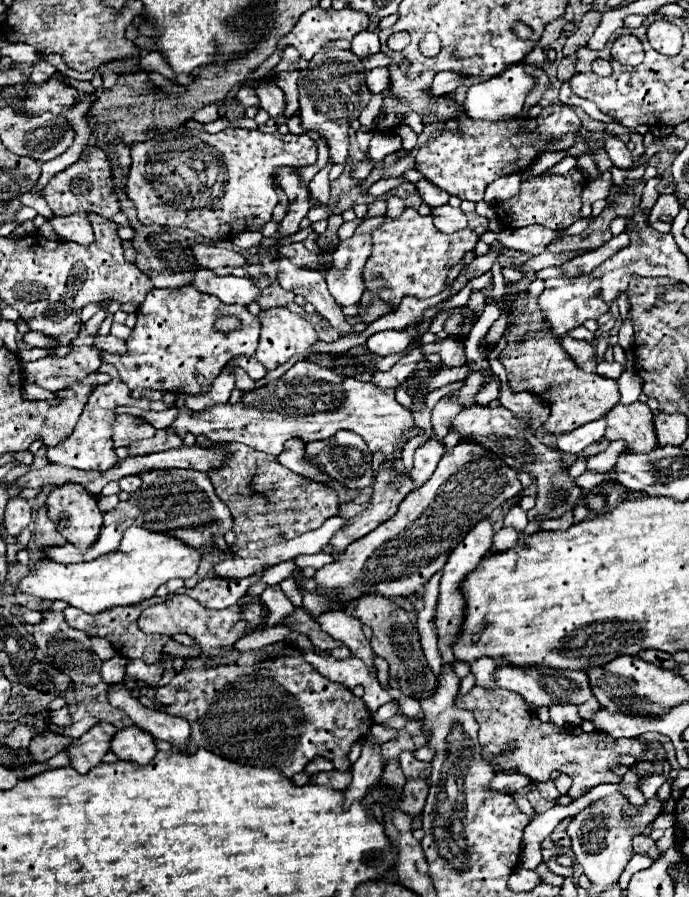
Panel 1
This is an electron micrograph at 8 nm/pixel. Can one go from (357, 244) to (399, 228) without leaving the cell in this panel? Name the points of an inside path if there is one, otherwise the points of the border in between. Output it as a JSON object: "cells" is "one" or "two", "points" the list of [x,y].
{"cells":"two","points":[[364,283],[362,271],[372,250],[372,239],[369,238],[369,233],[372,229],[376,228],[376,225],[381,225],[385,221],[386,216]]}

